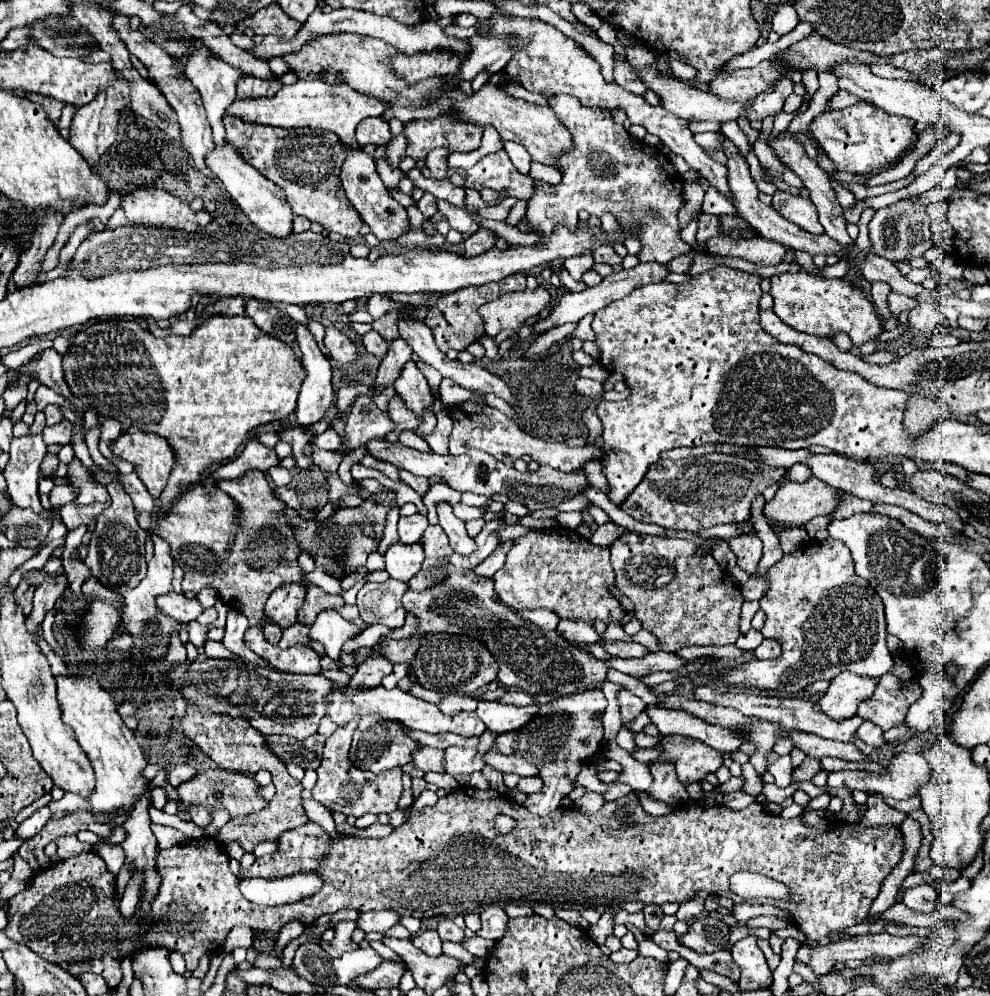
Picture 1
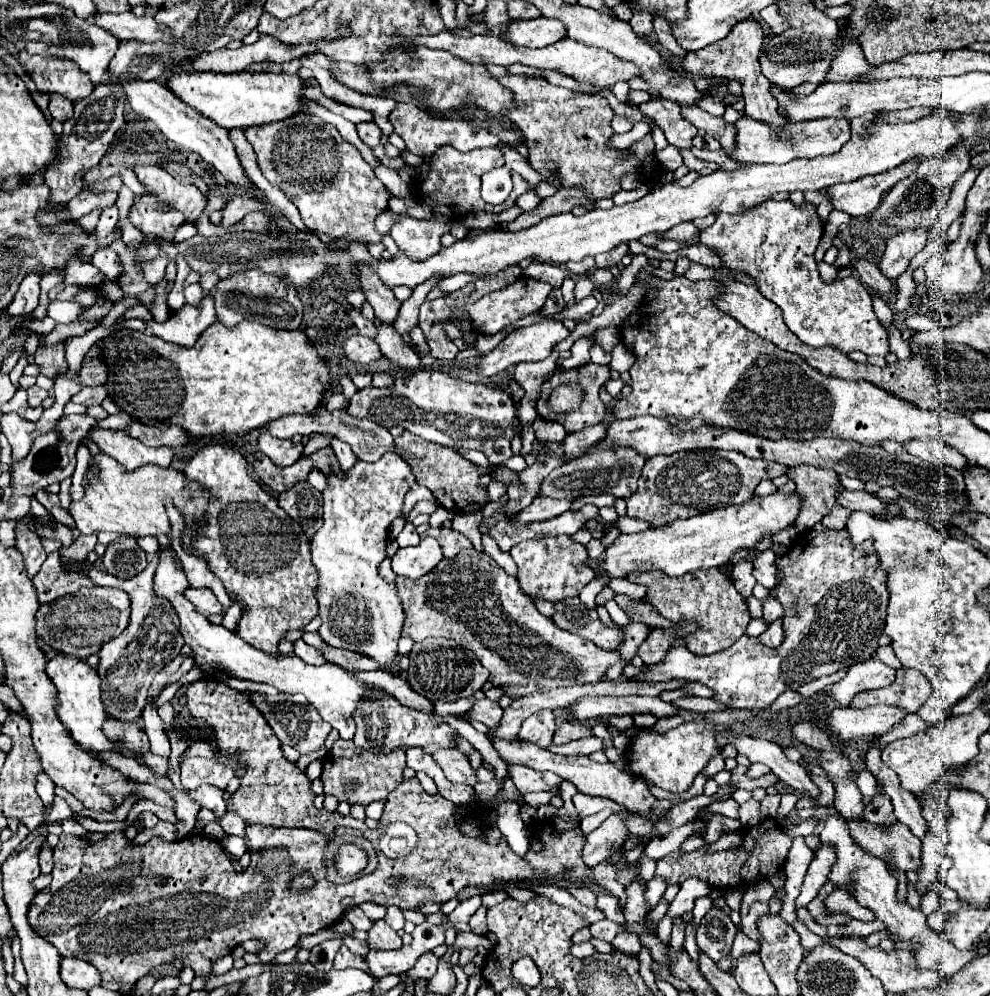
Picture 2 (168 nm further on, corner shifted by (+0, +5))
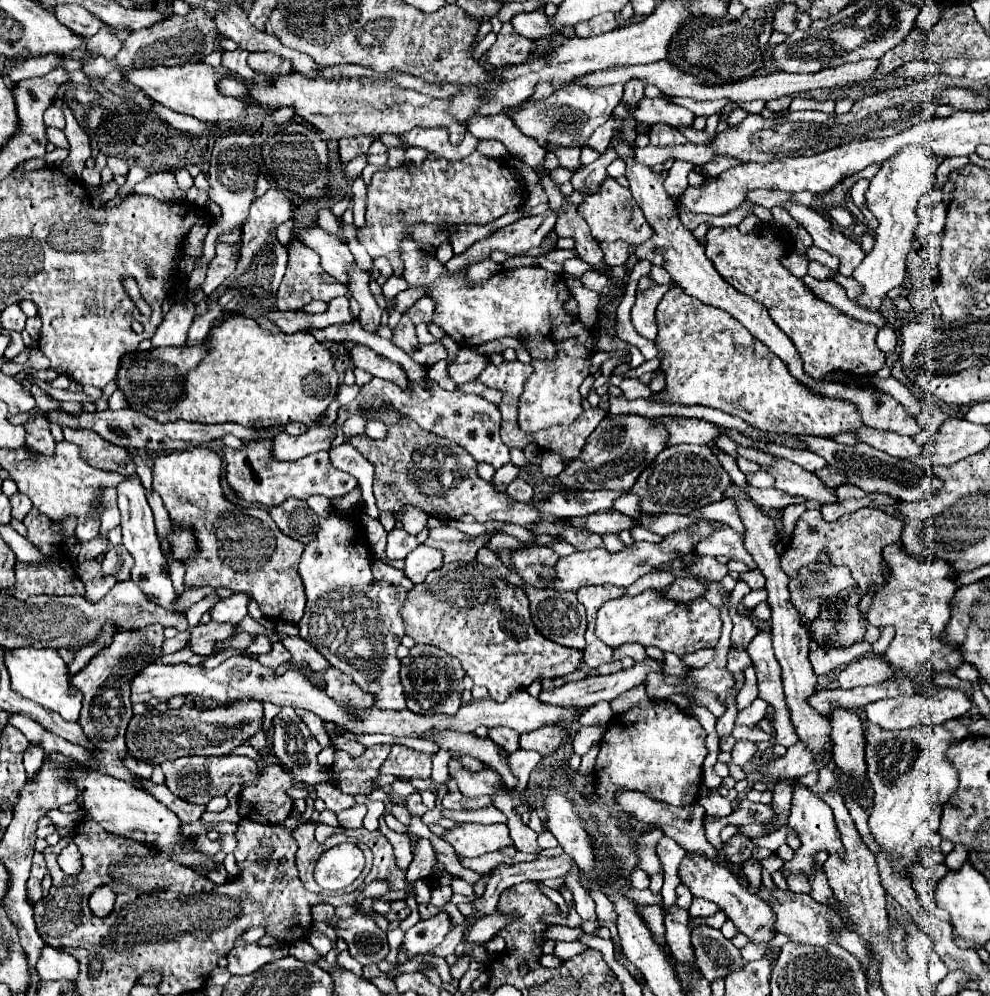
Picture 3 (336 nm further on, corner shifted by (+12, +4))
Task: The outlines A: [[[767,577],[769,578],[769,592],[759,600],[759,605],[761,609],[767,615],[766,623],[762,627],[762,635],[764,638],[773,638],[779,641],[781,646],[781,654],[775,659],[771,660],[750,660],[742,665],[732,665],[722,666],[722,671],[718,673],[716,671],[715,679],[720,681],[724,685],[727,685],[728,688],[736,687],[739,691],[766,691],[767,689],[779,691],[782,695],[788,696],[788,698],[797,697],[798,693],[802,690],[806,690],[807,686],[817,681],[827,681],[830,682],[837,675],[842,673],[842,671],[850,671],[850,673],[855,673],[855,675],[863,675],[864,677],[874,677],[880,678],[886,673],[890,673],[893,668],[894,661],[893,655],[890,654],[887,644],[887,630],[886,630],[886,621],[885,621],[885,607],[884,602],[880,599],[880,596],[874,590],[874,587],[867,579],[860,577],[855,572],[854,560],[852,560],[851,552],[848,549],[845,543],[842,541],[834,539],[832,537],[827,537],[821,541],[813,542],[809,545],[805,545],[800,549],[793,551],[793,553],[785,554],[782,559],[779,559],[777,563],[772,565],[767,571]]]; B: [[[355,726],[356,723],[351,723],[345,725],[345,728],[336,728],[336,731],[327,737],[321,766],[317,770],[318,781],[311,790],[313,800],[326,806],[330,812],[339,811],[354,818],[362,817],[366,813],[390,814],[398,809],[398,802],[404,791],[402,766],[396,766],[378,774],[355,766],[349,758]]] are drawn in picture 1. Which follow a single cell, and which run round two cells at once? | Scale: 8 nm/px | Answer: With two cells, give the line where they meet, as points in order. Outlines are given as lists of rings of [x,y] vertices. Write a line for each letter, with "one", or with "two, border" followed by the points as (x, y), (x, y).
A: one
B: one

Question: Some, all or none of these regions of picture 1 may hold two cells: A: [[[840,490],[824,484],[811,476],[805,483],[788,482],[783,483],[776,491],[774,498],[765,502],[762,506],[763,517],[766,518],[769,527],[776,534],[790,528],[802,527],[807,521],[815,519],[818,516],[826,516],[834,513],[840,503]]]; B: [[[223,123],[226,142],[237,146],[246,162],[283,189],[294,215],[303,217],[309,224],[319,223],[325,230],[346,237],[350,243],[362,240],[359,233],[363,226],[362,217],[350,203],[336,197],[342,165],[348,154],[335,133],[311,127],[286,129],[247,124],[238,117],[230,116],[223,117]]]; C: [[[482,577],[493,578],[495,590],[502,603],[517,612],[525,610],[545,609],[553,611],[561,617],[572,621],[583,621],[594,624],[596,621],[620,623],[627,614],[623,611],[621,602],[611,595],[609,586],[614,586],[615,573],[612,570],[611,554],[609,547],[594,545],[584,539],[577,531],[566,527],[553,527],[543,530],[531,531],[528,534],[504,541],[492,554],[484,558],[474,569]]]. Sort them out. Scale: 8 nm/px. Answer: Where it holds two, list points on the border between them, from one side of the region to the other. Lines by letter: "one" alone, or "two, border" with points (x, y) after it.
A: one
B: one
C: two, border (514, 540), (503, 564), (493, 574), (493, 577)

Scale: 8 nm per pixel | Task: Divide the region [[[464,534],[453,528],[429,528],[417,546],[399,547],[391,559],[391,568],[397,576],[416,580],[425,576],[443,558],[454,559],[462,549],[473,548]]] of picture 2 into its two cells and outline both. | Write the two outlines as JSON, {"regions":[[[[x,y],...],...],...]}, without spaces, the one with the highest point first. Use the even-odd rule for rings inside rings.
{"regions":[[[[430,527],[424,535],[436,538],[442,549],[443,558],[454,559],[462,549],[473,548],[471,541],[453,528]]],[[[423,535],[417,546],[399,547],[391,559],[391,568],[397,576],[416,580],[425,576],[443,560],[436,538]]]]}

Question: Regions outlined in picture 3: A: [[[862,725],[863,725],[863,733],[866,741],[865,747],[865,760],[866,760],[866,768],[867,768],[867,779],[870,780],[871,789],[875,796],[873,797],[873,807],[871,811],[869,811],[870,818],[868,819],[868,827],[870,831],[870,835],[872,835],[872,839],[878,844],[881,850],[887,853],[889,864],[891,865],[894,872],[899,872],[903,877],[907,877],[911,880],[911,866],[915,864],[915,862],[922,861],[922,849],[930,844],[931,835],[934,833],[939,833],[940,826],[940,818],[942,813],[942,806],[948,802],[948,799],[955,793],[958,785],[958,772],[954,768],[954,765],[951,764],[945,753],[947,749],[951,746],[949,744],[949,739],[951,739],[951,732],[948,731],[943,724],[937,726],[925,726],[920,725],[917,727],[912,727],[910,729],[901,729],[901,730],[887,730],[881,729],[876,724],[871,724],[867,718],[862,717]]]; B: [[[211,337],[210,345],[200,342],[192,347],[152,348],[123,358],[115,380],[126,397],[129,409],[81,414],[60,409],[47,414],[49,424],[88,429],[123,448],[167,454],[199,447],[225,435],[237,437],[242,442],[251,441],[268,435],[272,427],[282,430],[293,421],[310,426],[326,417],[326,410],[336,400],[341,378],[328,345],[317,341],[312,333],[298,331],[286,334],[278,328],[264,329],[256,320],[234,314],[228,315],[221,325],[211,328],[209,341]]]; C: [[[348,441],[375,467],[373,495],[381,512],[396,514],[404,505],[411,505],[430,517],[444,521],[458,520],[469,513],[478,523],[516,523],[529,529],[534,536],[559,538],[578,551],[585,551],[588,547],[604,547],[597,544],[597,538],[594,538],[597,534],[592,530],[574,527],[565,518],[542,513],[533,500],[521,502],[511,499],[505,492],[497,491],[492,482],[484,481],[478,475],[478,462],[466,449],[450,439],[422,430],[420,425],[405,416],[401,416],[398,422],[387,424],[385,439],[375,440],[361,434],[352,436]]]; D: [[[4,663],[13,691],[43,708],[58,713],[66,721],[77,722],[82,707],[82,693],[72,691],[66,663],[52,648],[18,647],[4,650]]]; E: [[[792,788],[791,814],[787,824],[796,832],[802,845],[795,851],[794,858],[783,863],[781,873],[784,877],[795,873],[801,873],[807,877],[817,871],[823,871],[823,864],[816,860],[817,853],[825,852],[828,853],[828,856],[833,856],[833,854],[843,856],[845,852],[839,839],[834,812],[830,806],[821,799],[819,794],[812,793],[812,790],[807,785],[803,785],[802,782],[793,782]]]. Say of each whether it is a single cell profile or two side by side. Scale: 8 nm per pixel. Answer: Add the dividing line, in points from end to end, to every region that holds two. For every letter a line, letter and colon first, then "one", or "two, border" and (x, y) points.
A: one
B: two, border (129, 407), (163, 423), (178, 419), (203, 423), (231, 421), (269, 431)
C: one
D: one
E: one

